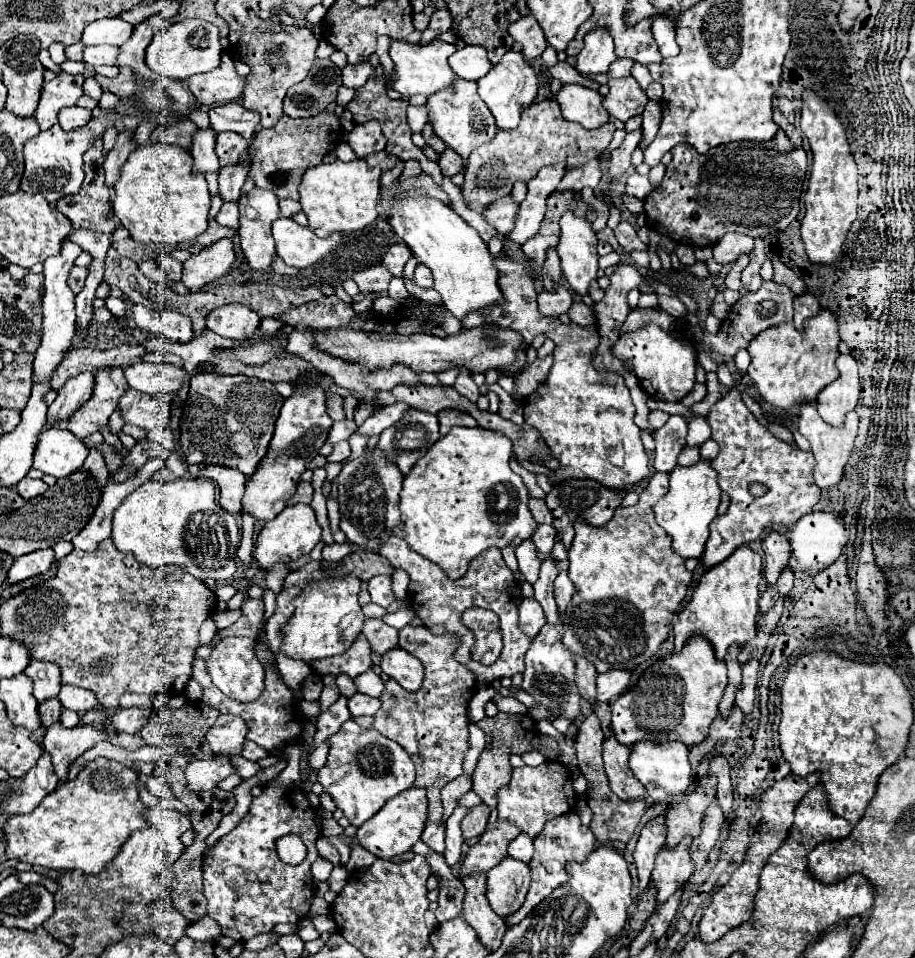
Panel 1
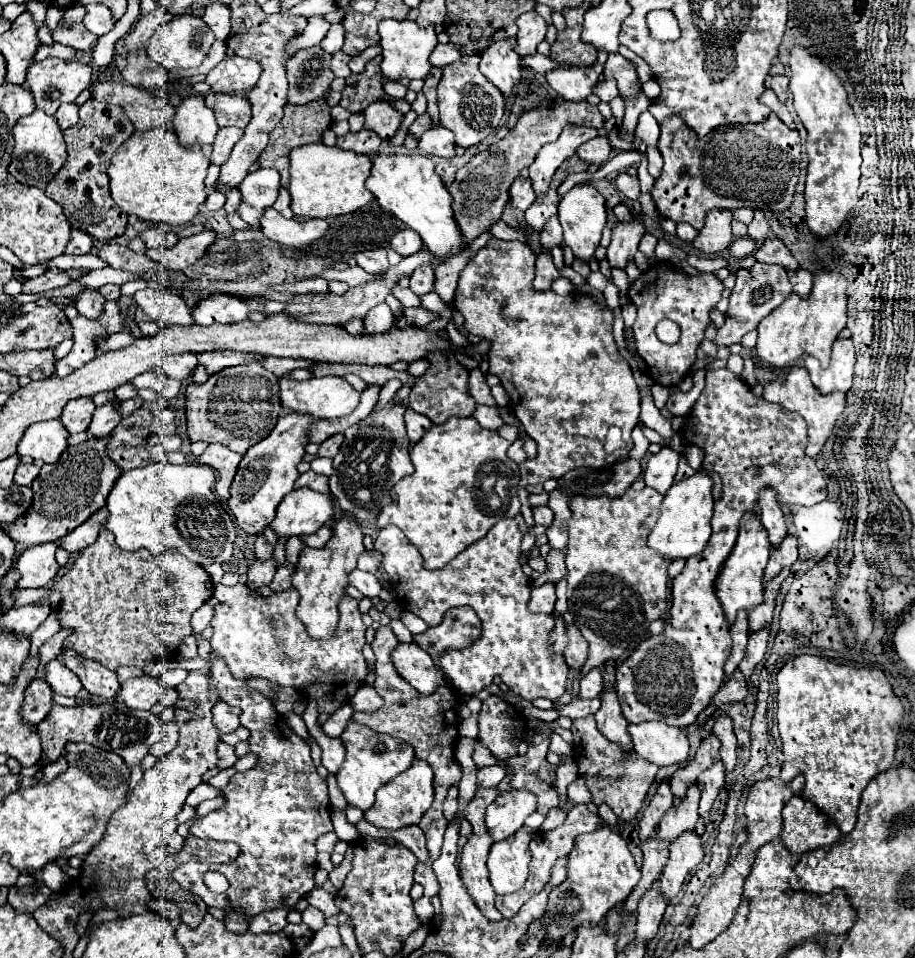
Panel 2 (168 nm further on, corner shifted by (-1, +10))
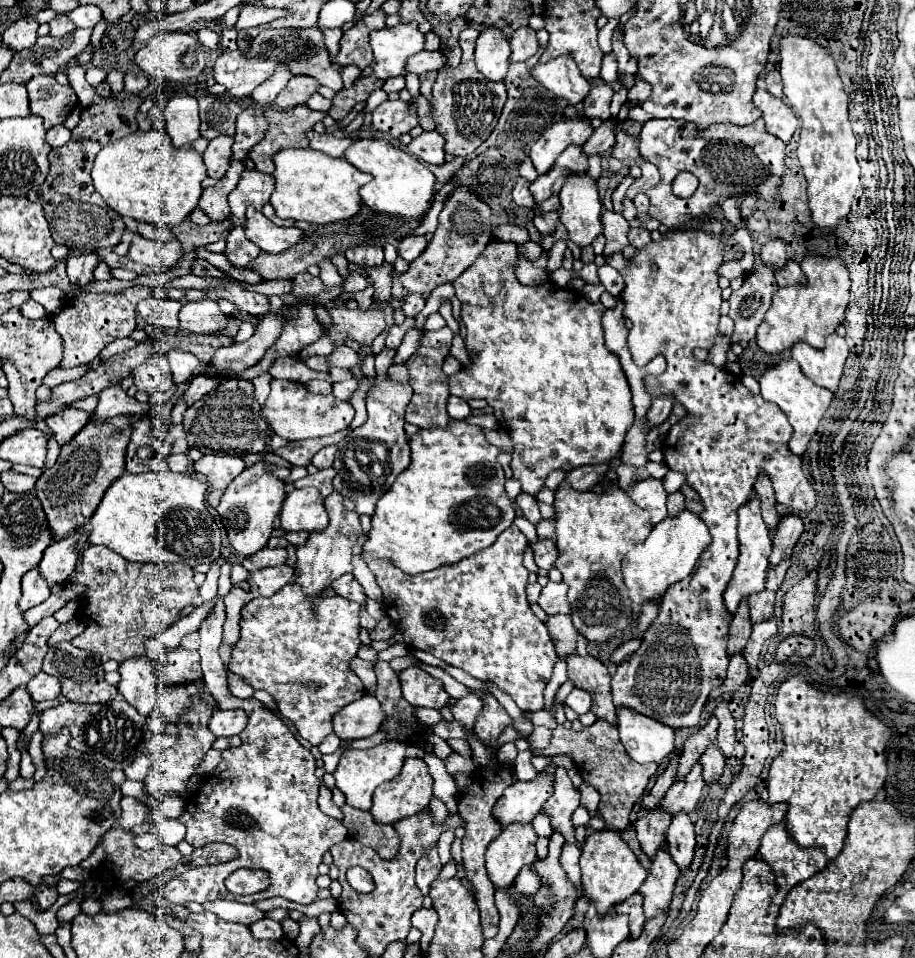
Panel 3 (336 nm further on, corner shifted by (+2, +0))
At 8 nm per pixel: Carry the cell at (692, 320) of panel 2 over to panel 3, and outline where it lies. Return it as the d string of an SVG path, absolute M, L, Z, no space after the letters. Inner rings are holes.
M712 221L702 229L682 229L682 231L668 233L662 237L660 243L652 241L644 249L638 249L636 257L630 259L630 269L622 271L622 277L626 283L622 291L624 317L632 321L632 329L628 335L628 347L630 347L632 359L638 367L644 367L656 355L662 353L668 363L666 373L646 375L648 391L652 393L652 397L674 393L676 401L682 403L686 409L686 417L682 417L676 425L672 425L672 429L668 431L668 437L664 439L664 445L662 445L664 463L672 471L680 469L688 475L686 483L692 485L702 497L704 511L700 517L706 521L712 535L712 543L700 555L702 565L694 569L690 579L678 581L666 591L662 599L662 609L654 619L654 623L644 633L640 649L632 653L630 659L622 661L618 665L616 675L612 677L612 697L618 709L620 707L634 709L672 729L698 725L702 707L710 691L716 689L726 677L726 667L728 667L726 641L728 641L728 627L730 627L732 615L724 607L722 593L732 577L736 559L738 559L736 511L752 497L756 477L760 475L760 471L770 473L770 481L776 489L776 497L780 499L782 505L786 505L794 513L812 511L818 503L818 495L802 471L802 459L788 449L788 441L792 439L792 425L788 423L784 413L776 405L766 403L760 395L752 395L742 385L742 381L736 379L732 373L726 373L724 369L716 369L708 363L700 363L692 357L694 347L712 347L718 335L722 297L720 297L716 269L722 265L722 249L726 245L724 231L726 231L724 223Z

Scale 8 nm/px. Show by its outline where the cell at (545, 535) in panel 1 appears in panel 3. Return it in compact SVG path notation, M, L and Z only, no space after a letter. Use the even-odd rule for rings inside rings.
M522 493L518 497L518 507L522 507L524 511L524 517L532 523L532 525L538 525L542 521L542 515L540 515L540 509L538 509L538 503L536 503L536 497L528 497L526 493Z

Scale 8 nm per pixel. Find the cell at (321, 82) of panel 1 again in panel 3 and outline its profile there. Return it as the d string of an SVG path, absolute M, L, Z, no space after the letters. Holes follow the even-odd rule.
M294 75L288 85L278 93L276 97L276 107L280 109L292 109L296 105L306 103L320 87L320 81L316 81L314 77L308 75Z

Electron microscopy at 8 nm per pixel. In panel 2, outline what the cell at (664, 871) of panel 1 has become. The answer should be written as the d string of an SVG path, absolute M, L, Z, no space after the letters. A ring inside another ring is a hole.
M691 785L687 789L687 795L679 799L679 803L673 803L671 811L667 811L667 815L663 815L663 819L659 821L657 837L675 841L683 831L693 831L699 819L697 805L699 805L699 787Z

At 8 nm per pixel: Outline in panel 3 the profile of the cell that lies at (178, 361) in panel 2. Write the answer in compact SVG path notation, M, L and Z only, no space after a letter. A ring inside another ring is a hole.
M172 351L172 353L168 353L168 361L170 361L170 369L172 369L176 385L186 383L200 369L200 361L196 357L192 357L192 353Z

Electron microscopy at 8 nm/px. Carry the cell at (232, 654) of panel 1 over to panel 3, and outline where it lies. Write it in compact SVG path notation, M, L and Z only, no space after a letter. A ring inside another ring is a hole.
M296 583L286 585L280 593L264 599L252 599L242 607L240 617L240 639L232 645L228 671L244 677L254 689L268 691L282 713L282 717L292 719L300 735L312 745L320 745L322 739L332 733L334 715L364 695L364 683L350 669L350 661L356 657L358 639L358 613L360 605L348 601L340 595L322 597L320 601L308 601Z

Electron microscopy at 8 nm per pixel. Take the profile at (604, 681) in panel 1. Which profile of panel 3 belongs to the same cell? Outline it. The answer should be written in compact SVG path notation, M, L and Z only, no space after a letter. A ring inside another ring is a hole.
M574 689L568 697L566 697L566 705L570 705L576 713L586 713L592 709L592 697L588 691L584 689Z

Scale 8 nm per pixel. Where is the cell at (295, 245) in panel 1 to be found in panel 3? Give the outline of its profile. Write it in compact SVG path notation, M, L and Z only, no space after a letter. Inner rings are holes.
M252 207L246 211L244 229L246 229L246 237L266 253L282 253L292 245L296 245L304 235L304 231L298 227L274 225L260 211Z

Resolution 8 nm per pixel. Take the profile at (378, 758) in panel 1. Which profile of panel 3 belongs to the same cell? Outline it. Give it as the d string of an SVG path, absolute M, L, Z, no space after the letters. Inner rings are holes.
M380 743L370 749L348 749L342 753L338 769L334 771L336 787L346 795L348 805L360 811L370 811L374 789L398 777L406 757L424 757L424 749L418 745L400 745L400 743Z

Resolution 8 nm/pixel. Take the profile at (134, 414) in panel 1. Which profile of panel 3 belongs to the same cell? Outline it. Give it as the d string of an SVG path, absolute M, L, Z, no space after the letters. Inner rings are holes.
M150 357L148 361L144 361L144 365L140 365L132 373L132 377L134 377L136 389L148 395L154 395L158 391L168 391L174 387L166 357Z

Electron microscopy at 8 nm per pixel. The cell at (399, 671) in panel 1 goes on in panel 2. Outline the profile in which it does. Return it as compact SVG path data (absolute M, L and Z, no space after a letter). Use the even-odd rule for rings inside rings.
M399 643L391 657L399 675L409 681L421 695L429 695L439 685L449 681L447 675L443 675L443 671L433 663L431 655L415 643Z

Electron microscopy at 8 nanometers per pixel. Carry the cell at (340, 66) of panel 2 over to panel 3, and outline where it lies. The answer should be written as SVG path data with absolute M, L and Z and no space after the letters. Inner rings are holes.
M264 29L260 31L260 35L256 37L256 41L252 41L252 49L248 51L248 57L244 57L240 51L228 53L228 55L220 55L214 63L214 79L216 83L224 85L226 91L232 97L248 97L260 83L264 83L276 69L276 65L286 59L290 65L290 71L294 75L310 75L316 77L322 85L340 91L342 89L342 73L338 69L334 69L328 51L324 45L308 45L308 39L324 39L324 35L316 29L292 29L292 31L284 31L284 29Z

